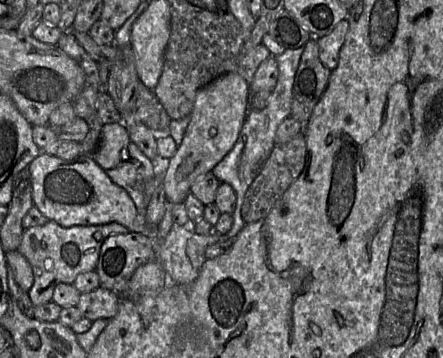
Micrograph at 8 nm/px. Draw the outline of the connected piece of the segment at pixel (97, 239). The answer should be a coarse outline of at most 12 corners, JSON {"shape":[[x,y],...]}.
{"shape":[[117,222],[23,231],[18,251],[33,271],[34,306],[60,283],[96,268]]}

